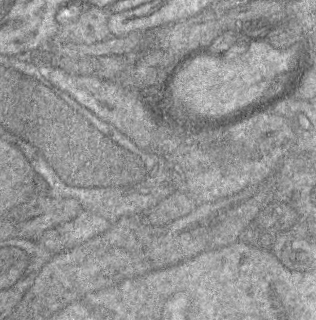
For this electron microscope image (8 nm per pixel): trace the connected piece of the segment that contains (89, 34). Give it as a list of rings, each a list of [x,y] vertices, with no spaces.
[[[81,4],[82,12],[74,20],[60,25],[59,31],[52,39],[50,47],[64,43],[93,44],[111,37],[108,28],[110,12],[89,4]]]

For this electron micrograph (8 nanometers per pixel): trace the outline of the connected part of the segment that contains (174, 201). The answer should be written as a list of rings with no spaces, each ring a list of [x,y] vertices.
[[[174,191],[160,201],[155,207],[142,214],[144,221],[153,226],[161,226],[189,214],[197,207],[197,203],[188,195]]]

